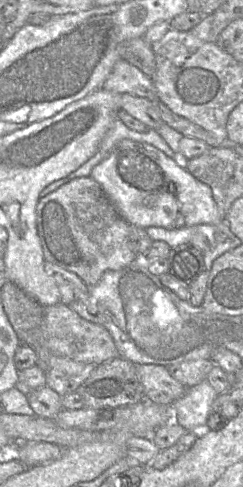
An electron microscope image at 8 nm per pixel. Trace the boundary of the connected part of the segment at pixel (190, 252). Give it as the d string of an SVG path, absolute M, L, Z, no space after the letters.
M190 243L172 248L168 261L169 274L189 284L205 270L203 253Z

